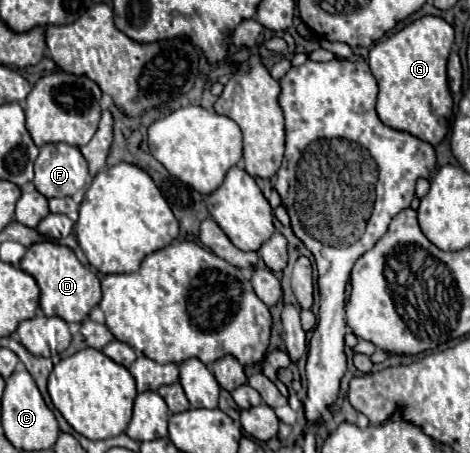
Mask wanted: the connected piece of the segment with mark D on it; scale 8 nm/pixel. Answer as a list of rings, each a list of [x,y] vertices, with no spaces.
[[[35,242],[27,248],[19,266],[37,280],[41,288],[39,306],[45,316],[59,316],[65,322],[83,322],[89,316],[91,308],[101,300],[99,278],[87,270],[67,246],[55,242]]]

